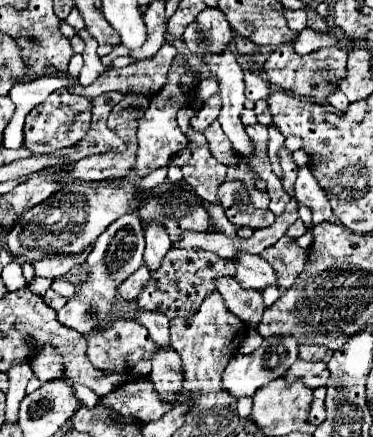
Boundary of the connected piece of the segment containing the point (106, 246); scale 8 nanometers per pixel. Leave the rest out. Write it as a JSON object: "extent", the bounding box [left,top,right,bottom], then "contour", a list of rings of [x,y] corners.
{"extent":[58,212,144,334],"contour":[[[138,212],[124,214],[118,218],[118,222],[112,222],[100,236],[98,242],[94,244],[92,252],[88,254],[88,276],[84,282],[76,286],[76,298],[68,300],[62,310],[58,310],[58,320],[68,326],[78,330],[80,334],[90,334],[90,330],[98,328],[100,324],[106,324],[110,320],[112,312],[112,302],[116,302],[116,286],[126,280],[132,270],[138,270],[142,262],[142,252],[144,252],[144,226],[138,216]]]}

